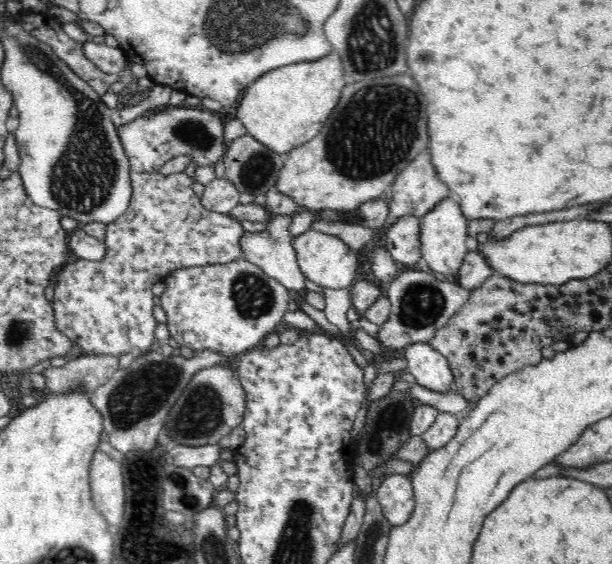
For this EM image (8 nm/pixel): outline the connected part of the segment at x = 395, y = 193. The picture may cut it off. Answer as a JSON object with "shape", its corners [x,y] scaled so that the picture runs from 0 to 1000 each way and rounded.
{"shape":[[[701,264],[686,266],[678,280],[665,287],[662,296],[647,309],[644,324],[639,328],[631,349],[639,392],[623,404],[621,415],[632,411],[632,404],[641,401],[641,392],[650,394],[654,383],[670,383],[672,379],[685,388],[712,356],[729,346],[737,346],[735,335],[729,326],[722,324],[721,316],[716,314],[714,301],[709,300]]]}

